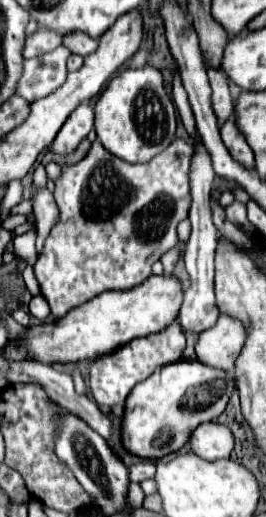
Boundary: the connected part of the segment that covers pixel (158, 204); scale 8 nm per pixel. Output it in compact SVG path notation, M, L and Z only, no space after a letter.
M175 138L171 146L153 160L145 164L129 164L107 152L101 142L95 140L81 162L63 166L63 174L55 182L55 202L61 210L61 218L59 224L51 228L35 262L35 276L41 294L51 306L51 316L63 318L71 308L85 304L105 290L129 290L151 276L153 262L167 250L175 248L177 224L189 214L191 154L193 146L181 138Z

